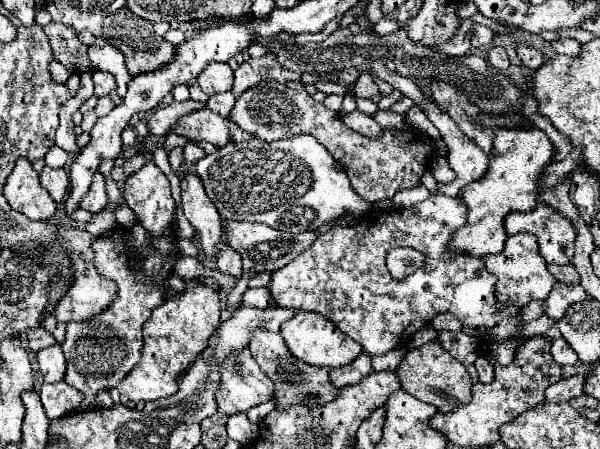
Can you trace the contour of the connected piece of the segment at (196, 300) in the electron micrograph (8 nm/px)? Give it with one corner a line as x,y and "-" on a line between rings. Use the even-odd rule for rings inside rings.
195,280
187,282
185,292
167,298
161,306
153,308
149,320
143,326
143,358
131,374
119,384
119,394
125,394
129,400
149,402
177,392
177,378
193,366
193,358
205,350
213,330
219,326
221,302
219,294
213,288
207,288

